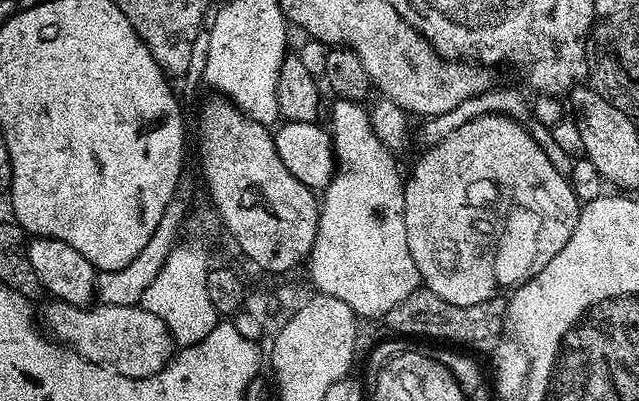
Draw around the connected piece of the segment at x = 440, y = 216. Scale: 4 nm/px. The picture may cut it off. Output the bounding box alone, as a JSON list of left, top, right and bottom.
[404,115,580,308]

